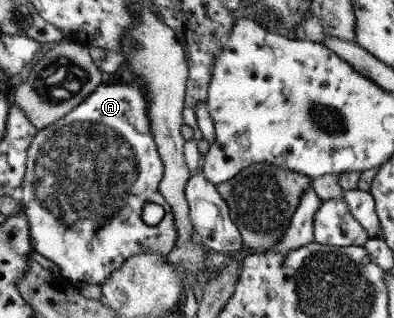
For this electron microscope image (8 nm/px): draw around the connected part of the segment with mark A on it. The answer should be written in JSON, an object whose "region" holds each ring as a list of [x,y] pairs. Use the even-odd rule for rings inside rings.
{"region":[[[135,78],[135,81],[127,82],[126,84],[120,82],[113,84],[102,83],[85,98],[85,101],[81,102],[60,121],[45,127],[45,129],[38,130],[27,153],[28,157],[25,165],[27,169],[25,169],[25,175],[23,175],[23,183],[20,185],[21,191],[23,191],[20,203],[25,208],[25,214],[27,214],[33,249],[43,255],[43,257],[53,261],[59,267],[59,273],[71,280],[76,287],[88,283],[102,284],[116,269],[119,269],[122,263],[125,263],[133,255],[151,251],[151,253],[161,253],[161,255],[166,256],[175,249],[175,245],[177,245],[177,228],[175,228],[171,206],[165,201],[160,192],[159,183],[164,174],[164,165],[157,151],[153,132],[151,132],[149,102],[147,102],[147,94],[145,94],[143,82],[136,81]],[[146,203],[157,203],[165,210],[165,214],[158,224],[150,226],[143,221],[142,211]]]}

